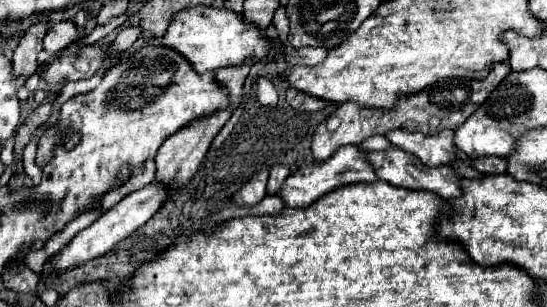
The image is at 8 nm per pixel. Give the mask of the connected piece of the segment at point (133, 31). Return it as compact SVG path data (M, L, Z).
M127 26L127 28L123 28L123 30L117 34L115 44L111 46L113 52L129 50L129 48L133 46L133 42L139 38L139 34L141 34L141 28L139 28L139 26Z

